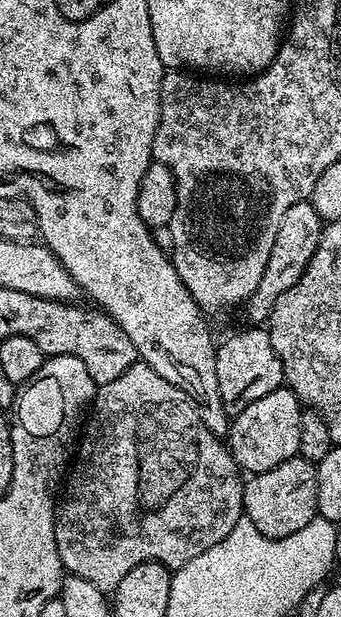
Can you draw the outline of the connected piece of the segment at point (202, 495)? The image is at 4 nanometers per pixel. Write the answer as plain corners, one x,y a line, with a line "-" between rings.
140,360
131,368
127,368
127,372
119,376
119,380
111,380
111,384
96,387
93,401
87,410
87,421
84,423
83,433
80,435
79,445
75,450
75,461
68,471
64,486
65,495
62,498
60,495
53,515
55,544
59,548
59,560
68,573
83,576
83,580
91,580
95,588
106,592
112,592
119,584
119,580
123,580
123,576
127,576
127,572
131,572
131,568
139,564
158,562
168,566
170,571
175,571
183,564
187,564
187,560
195,560
195,556
207,552
207,548
215,548
215,544
219,544
219,540
223,540
223,536
227,536
227,532
235,528
245,508
243,474
237,461
229,454
228,445
222,439
216,438
207,428
207,424
203,424
197,411
197,403
193,399
188,398
179,388
175,388
175,384
163,380
159,372
155,372
146,362

